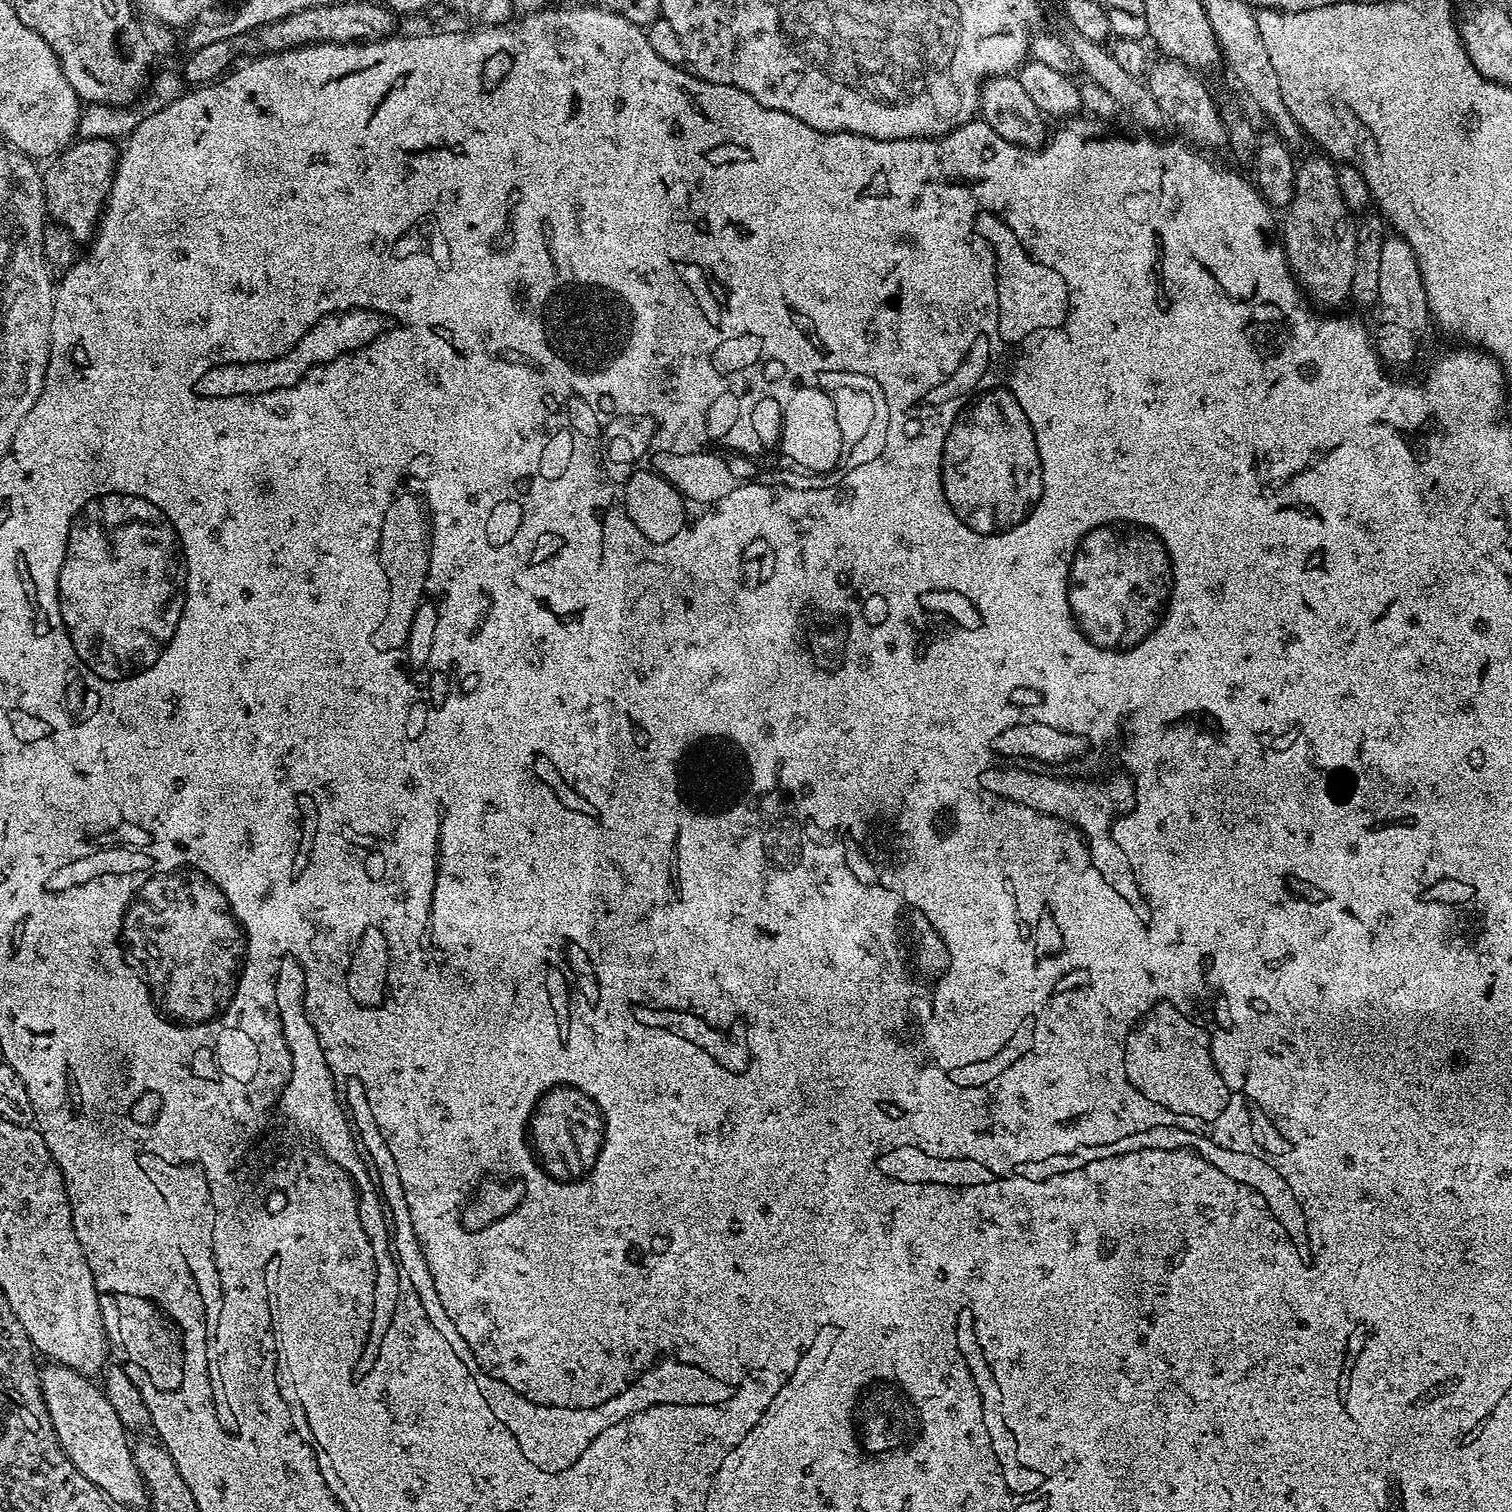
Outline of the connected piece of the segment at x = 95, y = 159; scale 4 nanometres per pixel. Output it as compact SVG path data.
M77 139L68 145L63 152L59 153L51 161L52 164L42 172L44 182L44 206L47 215L55 223L66 229L76 242L91 241L96 235L100 217L104 215L104 206L108 198L108 191L112 188L112 179L116 177L116 166L118 163L118 148L111 139Z

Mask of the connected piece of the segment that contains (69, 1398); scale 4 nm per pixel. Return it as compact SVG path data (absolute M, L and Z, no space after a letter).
M52 1362L47 1366L48 1369L40 1372L40 1389L44 1391L44 1401L54 1422L54 1430L70 1462L74 1462L74 1466L83 1476L90 1478L90 1482L97 1484L113 1505L129 1504L132 1508L140 1508L144 1504L145 1507L144 1479L140 1476L136 1459L132 1457L133 1445L128 1444L129 1437L118 1414L114 1414L114 1406L110 1406L103 1391L97 1385L95 1388L89 1377L67 1368L65 1364Z

